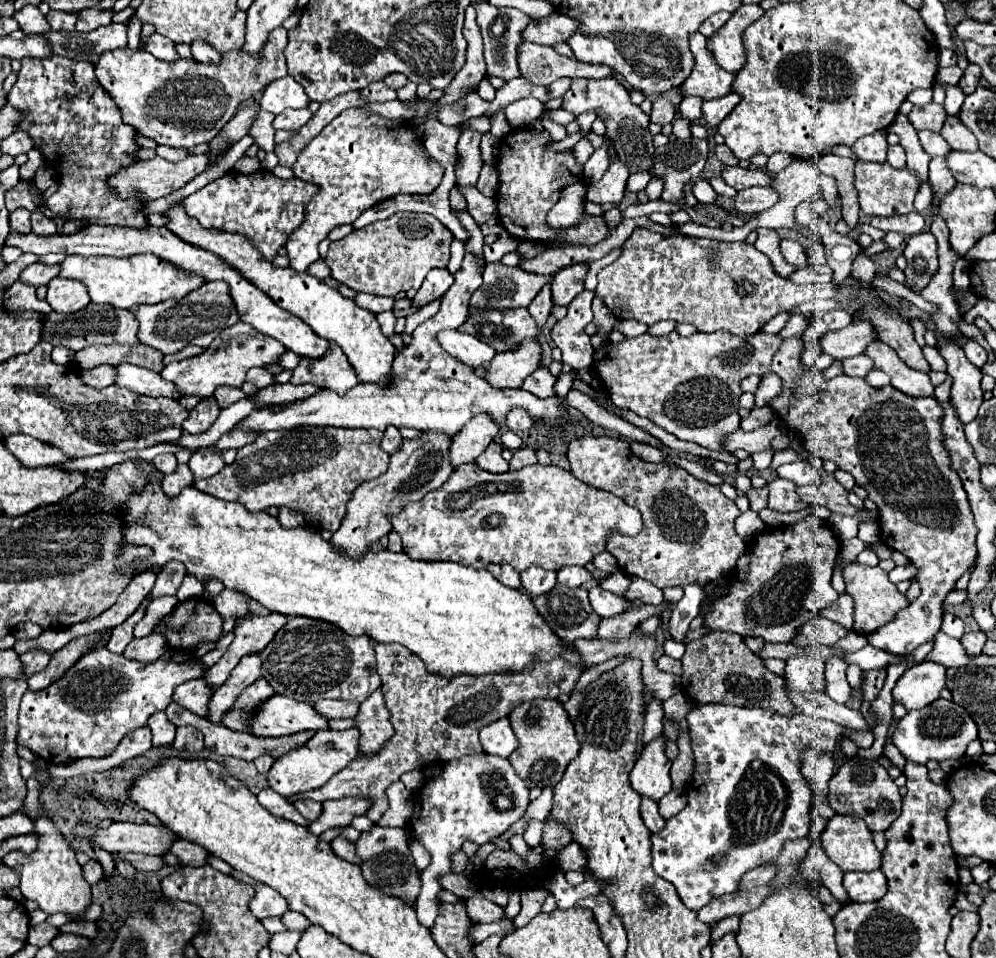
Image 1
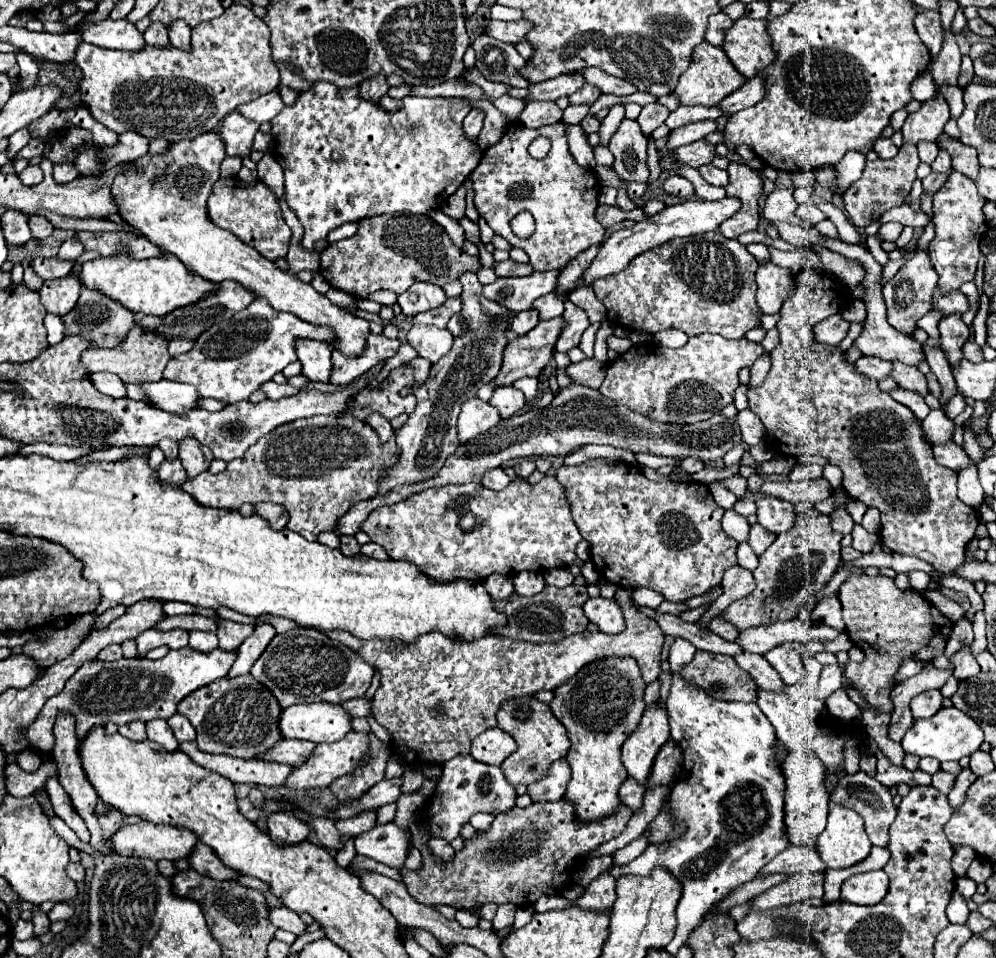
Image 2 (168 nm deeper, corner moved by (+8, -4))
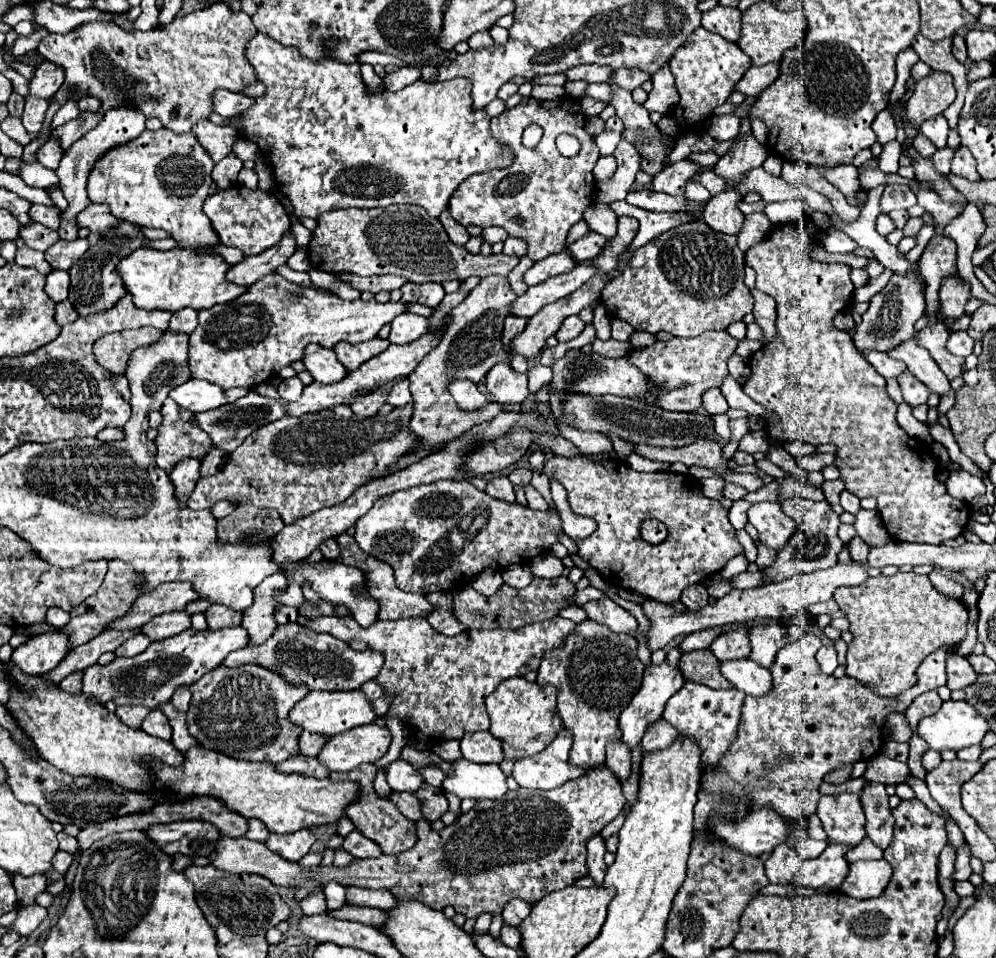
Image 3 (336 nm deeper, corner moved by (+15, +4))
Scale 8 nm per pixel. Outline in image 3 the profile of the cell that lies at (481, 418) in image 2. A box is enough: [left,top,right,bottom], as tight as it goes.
[449,380,487,412]

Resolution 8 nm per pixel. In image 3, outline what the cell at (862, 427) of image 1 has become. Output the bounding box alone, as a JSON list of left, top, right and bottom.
[743,222,971,544]

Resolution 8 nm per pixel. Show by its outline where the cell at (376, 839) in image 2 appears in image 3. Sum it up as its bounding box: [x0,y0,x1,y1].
[343,830,383,858]

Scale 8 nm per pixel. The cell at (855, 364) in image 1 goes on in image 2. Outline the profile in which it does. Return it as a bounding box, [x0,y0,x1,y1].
[854,356,892,380]

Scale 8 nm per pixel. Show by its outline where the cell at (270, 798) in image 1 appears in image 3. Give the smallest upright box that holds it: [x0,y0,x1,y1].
[265,828,315,862]

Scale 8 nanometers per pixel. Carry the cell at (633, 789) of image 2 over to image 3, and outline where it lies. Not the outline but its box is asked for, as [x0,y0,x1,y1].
[605,740,631,784]

